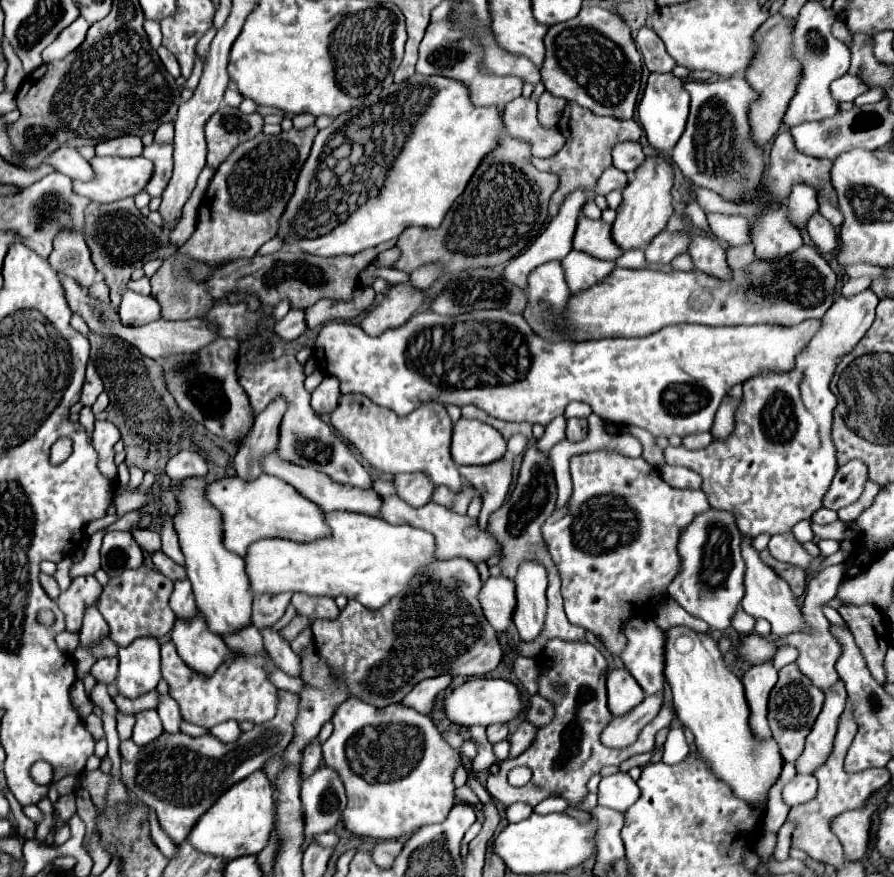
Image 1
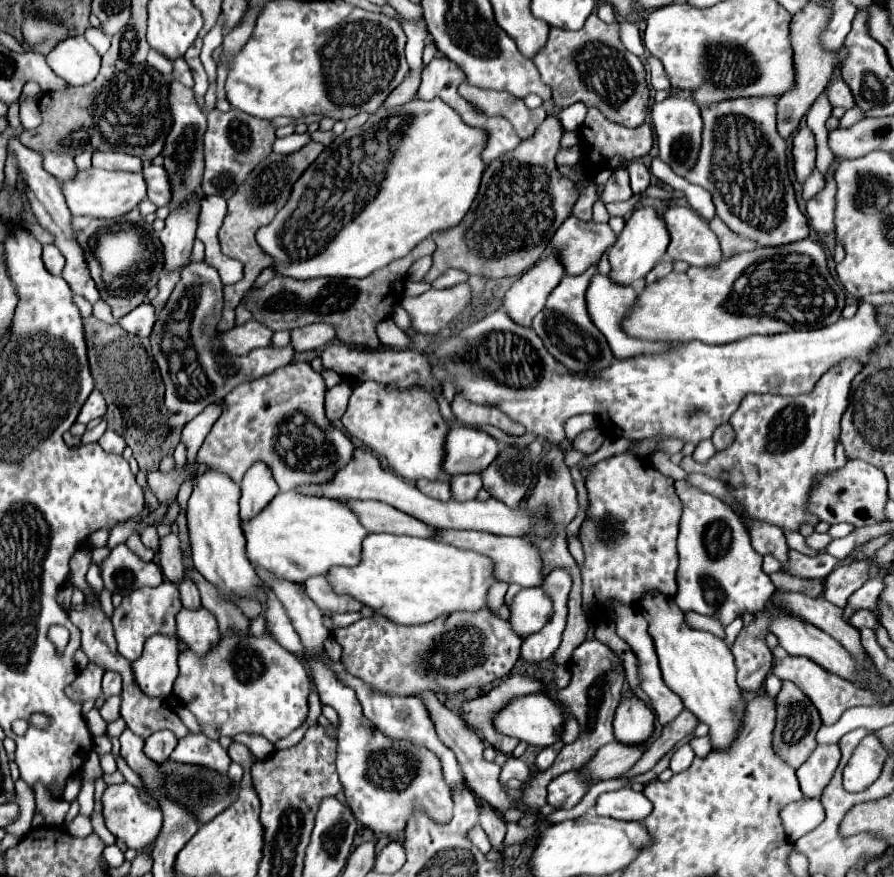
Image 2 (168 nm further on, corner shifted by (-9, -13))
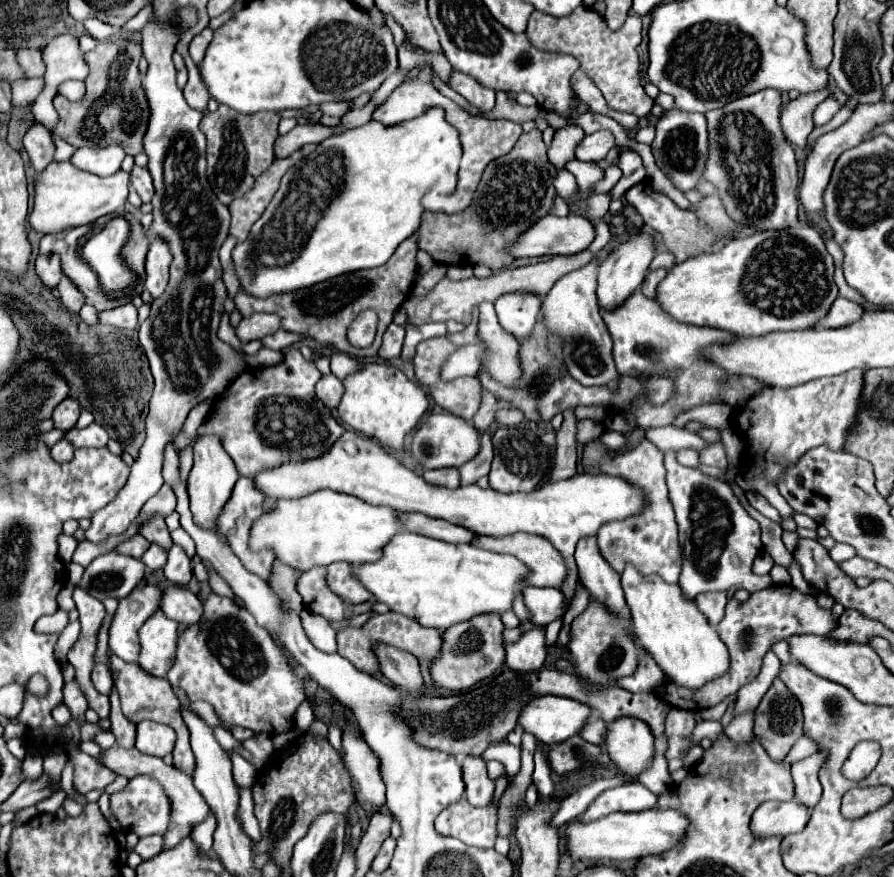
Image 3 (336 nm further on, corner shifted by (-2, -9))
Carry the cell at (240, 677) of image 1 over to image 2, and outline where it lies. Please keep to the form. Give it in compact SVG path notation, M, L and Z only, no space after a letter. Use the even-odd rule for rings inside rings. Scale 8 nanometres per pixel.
M271 635L223 637L217 649L201 659L185 649L179 653L179 677L173 685L175 697L197 717L207 737L253 733L267 737L271 743L287 737L303 723L309 691L311 683L305 665Z

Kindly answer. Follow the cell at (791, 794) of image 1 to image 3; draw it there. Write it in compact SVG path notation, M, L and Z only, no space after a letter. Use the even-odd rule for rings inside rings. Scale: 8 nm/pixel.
M768 801L754 811L750 829L756 839L774 837L774 835L786 837L792 833L800 833L806 827L808 819L810 819L808 807L796 801L788 801L788 803Z

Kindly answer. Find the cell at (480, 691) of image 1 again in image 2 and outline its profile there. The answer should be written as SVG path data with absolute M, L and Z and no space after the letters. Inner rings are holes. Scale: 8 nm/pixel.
M533 693L533 695L523 695L523 697L509 701L507 707L503 707L503 709L499 709L499 713L495 713L491 723L495 725L495 729L499 729L499 733L503 733L507 737L515 737L529 745L547 747L559 739L565 717L567 715L565 715L563 707L557 705L555 699L549 699L543 693Z

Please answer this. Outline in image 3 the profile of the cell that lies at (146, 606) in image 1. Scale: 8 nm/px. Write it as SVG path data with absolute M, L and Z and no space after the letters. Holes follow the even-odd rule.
M148 583L120 599L110 625L110 651L124 661L136 663L138 629L160 607L160 587Z

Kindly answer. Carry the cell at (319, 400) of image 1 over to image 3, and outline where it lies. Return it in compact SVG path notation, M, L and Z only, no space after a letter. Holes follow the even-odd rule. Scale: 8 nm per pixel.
M332 373L330 375L324 375L318 383L316 383L316 397L330 409L336 409L340 399L342 399L342 393L344 393L344 385L338 377L334 377Z

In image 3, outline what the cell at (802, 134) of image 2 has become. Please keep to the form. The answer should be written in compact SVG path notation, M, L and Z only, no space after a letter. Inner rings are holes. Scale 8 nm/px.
M824 87L818 93L808 93L808 95L802 93L782 109L782 115L780 115L782 129L790 143L794 143L800 149L806 147L806 137L814 129L812 113L816 105L820 105L828 95L830 95L830 87Z

